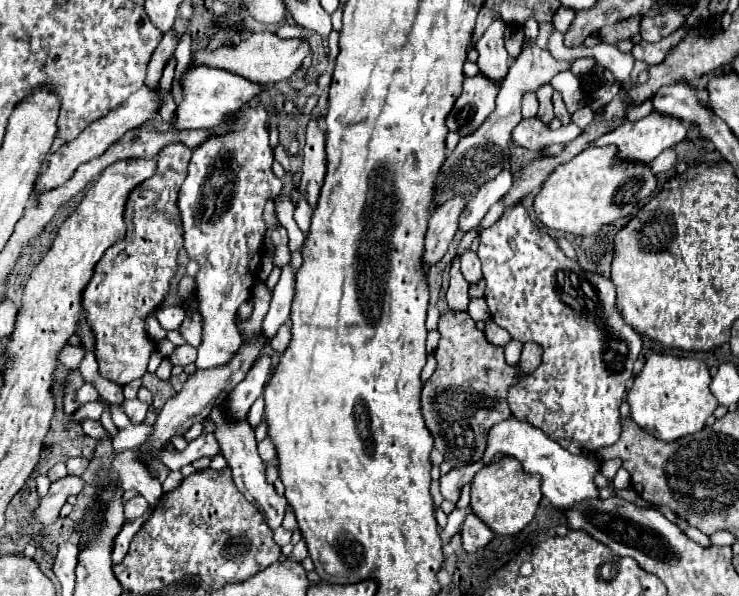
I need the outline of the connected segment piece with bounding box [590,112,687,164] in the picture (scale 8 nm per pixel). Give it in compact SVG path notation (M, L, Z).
M651 112L649 116L637 120L637 122L625 122L623 126L619 126L617 130L601 136L599 140L595 140L590 145L593 146L607 146L613 144L617 148L617 158L623 162L635 162L635 164L649 164L653 158L657 158L663 150L673 148L675 144L679 144L687 134L687 128L669 116L659 116L655 112Z

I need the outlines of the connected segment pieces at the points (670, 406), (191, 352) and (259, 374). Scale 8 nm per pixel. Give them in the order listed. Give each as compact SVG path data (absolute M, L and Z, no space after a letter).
M649 354L645 366L635 376L633 386L627 390L631 420L663 442L695 434L705 426L705 420L717 408L717 400L709 392L709 384L711 376L703 360L679 358L671 354Z
M183 344L183 346L175 348L167 358L173 366L187 366L197 358L197 348L193 348L191 344Z
M261 356L253 364L253 368L247 372L247 376L233 388L231 396L227 396L223 400L223 404L227 404L227 412L231 412L231 416L239 416L239 420L247 418L251 404L263 394L263 386L267 382L269 368L271 368L271 358Z

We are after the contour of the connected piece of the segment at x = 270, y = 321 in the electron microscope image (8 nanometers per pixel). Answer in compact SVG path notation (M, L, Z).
M285 266L281 270L281 278L273 290L273 298L271 298L271 306L269 312L263 320L263 338L271 340L277 330L281 328L283 322L287 322L289 314L291 314L291 300L293 300L293 274L291 274L291 266Z

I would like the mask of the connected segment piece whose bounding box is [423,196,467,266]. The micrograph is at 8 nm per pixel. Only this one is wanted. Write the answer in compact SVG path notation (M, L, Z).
M457 196L445 202L443 206L435 208L425 234L423 266L433 266L445 256L447 246L457 232L457 220L461 210L465 208L465 202L467 202L467 196Z

